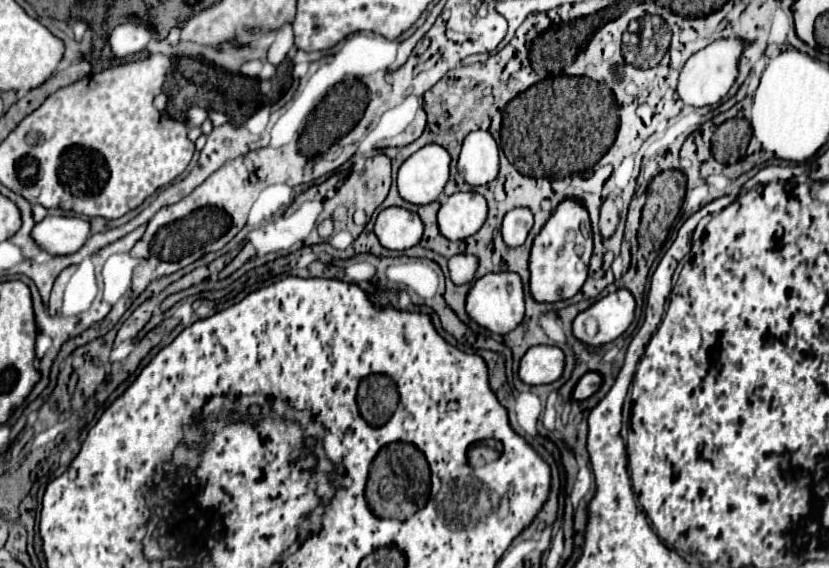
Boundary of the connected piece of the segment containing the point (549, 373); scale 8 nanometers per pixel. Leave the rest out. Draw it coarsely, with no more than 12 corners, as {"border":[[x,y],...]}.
{"border":[[533,346],[521,358],[519,378],[551,384],[561,378],[565,354]]}

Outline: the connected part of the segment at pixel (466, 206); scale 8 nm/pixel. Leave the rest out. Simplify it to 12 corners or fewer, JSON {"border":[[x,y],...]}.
{"border":[[477,192],[447,198],[437,218],[447,240],[465,240],[487,220]]}

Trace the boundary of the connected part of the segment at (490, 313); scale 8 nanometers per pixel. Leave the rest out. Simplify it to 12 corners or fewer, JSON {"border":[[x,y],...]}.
{"border":[[517,272],[475,280],[467,314],[495,334],[525,316]]}

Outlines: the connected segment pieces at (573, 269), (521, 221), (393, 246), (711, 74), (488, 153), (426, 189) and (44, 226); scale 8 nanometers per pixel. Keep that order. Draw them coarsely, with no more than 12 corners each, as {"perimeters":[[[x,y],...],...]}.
{"perimeters":[[[579,200],[557,206],[531,248],[537,302],[575,296],[593,250]],[[529,208],[505,214],[501,234],[515,248],[527,240],[533,228]],[[385,208],[375,222],[389,250],[419,244],[423,222],[405,208]],[[741,38],[711,42],[685,62],[677,92],[717,104],[739,74]],[[483,130],[463,142],[457,168],[471,186],[495,180],[499,146]],[[439,144],[411,154],[397,172],[403,200],[431,204],[449,180]],[[47,216],[31,230],[51,256],[75,254],[89,236],[81,218]]]}

